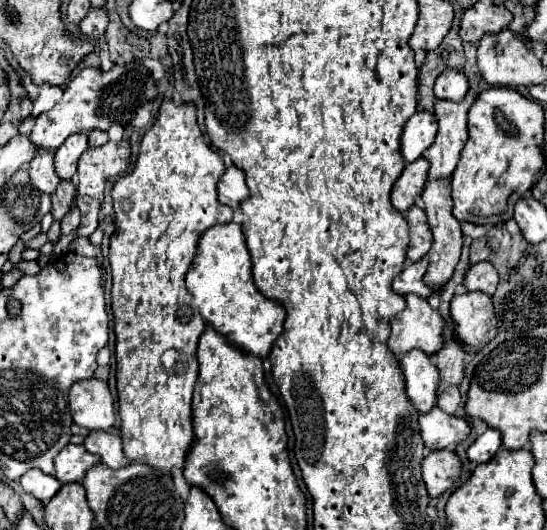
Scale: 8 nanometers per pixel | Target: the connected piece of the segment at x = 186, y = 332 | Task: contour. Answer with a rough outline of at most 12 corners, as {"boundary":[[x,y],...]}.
{"boundary":[[165,98],[111,190],[127,458],[193,442],[205,322],[185,274],[231,222],[193,104]]}

